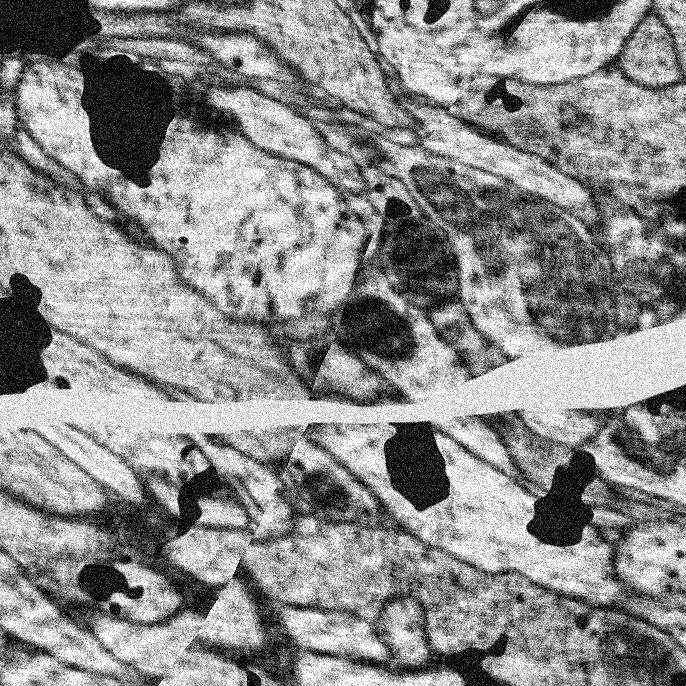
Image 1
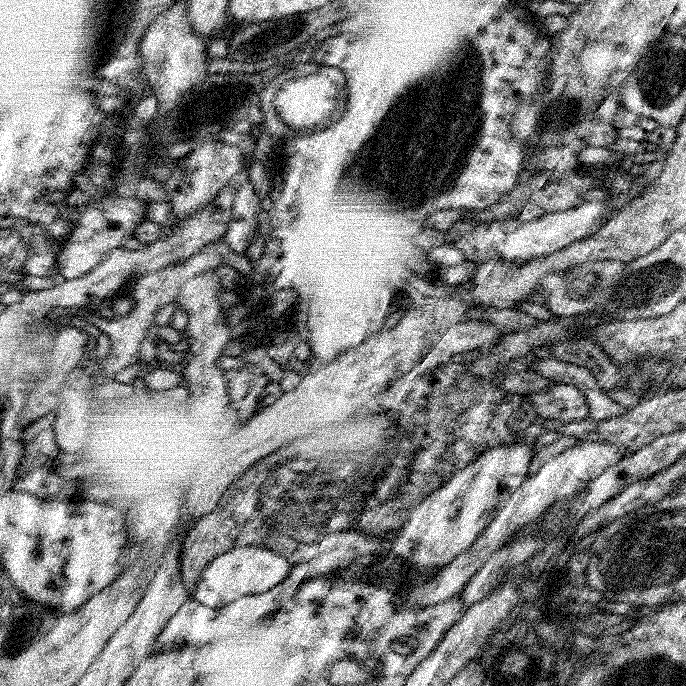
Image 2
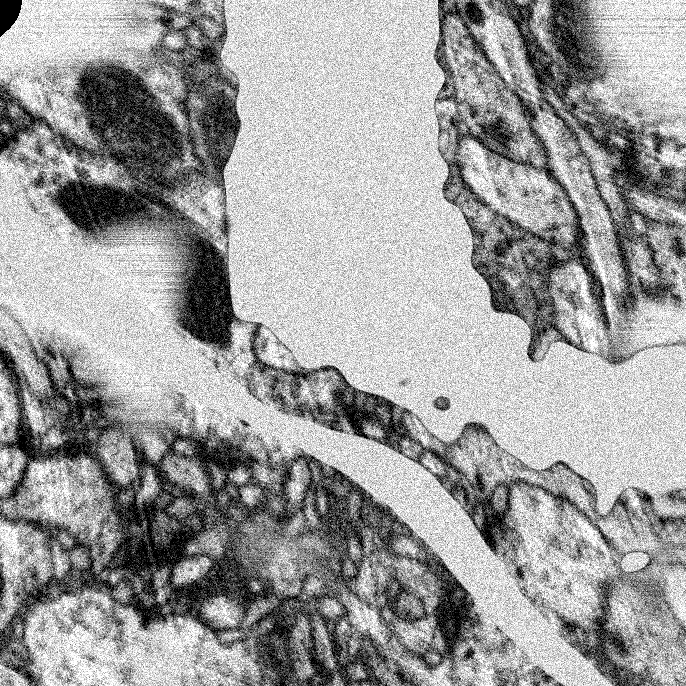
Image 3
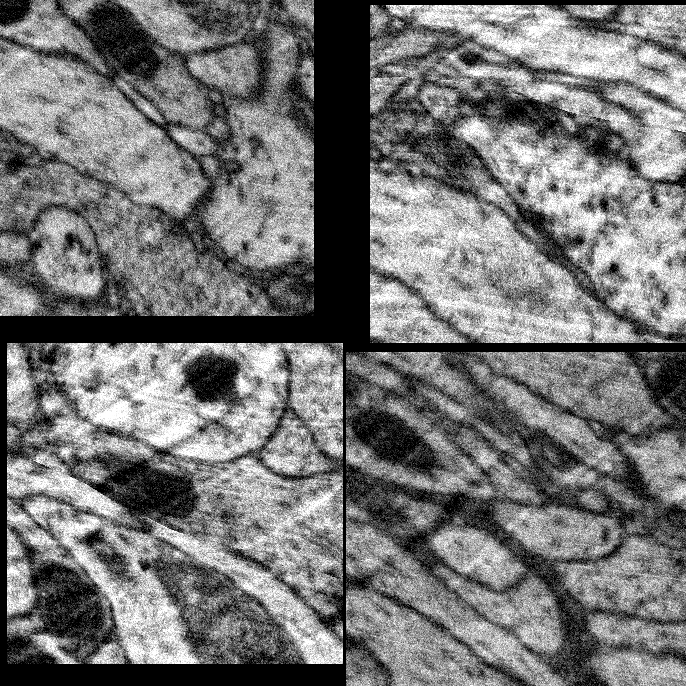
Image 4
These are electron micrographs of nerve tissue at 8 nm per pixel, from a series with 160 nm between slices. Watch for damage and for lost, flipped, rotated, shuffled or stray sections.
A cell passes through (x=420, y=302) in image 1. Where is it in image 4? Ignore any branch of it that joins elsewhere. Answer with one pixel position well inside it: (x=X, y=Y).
(x=78, y=613)

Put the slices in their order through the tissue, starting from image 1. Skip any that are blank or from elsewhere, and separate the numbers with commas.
1, 4, 3, 2

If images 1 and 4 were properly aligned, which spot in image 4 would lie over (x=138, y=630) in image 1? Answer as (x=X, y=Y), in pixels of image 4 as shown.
(x=515, y=602)

